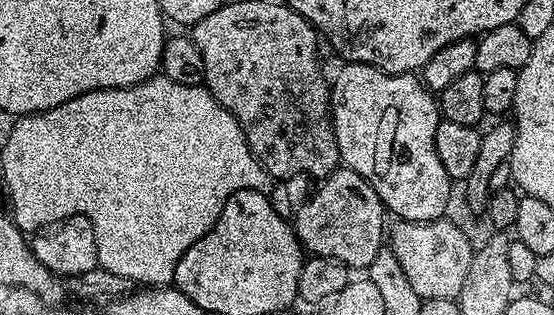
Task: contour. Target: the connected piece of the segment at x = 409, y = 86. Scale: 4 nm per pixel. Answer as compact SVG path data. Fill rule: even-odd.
M345 62L340 66L337 77L331 80L329 110L341 164L361 175L398 221L427 224L442 219L454 181L450 180L447 170L443 170L443 162L439 162L435 150L435 130L443 119L438 97L422 84L420 75L411 72L396 76L366 64Z

